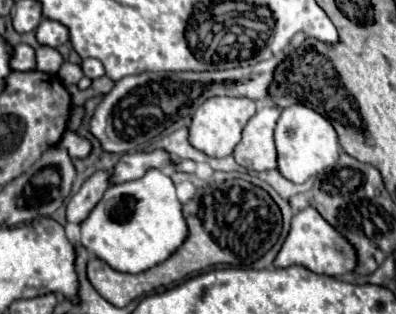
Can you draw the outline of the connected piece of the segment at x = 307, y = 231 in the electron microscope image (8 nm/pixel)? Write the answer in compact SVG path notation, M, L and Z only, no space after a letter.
M308 207L294 215L292 229L274 261L274 267L282 267L282 269L292 265L302 265L314 273L340 277L356 271L358 255L356 255L356 249L348 243L348 239L338 229L334 229L314 207Z

